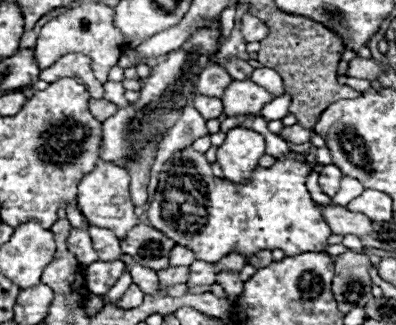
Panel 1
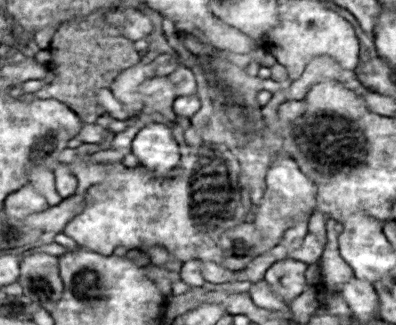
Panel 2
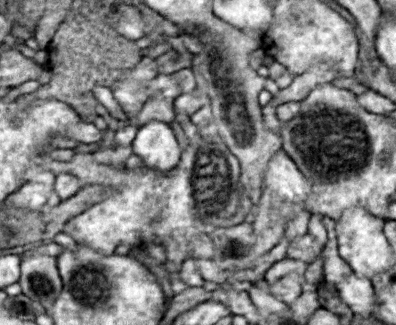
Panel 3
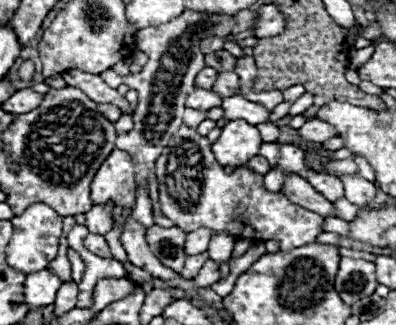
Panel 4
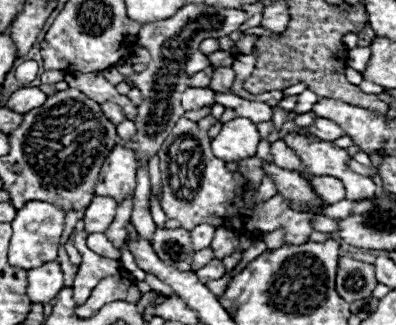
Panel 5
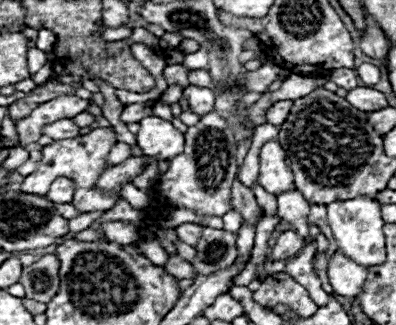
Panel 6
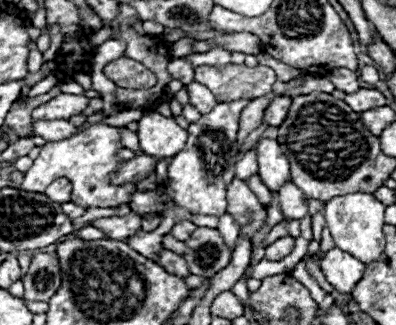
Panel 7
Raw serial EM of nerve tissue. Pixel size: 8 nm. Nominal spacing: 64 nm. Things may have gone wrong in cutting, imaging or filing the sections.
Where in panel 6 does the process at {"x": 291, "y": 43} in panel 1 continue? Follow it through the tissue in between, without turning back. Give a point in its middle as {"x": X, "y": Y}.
{"x": 79, "y": 55}

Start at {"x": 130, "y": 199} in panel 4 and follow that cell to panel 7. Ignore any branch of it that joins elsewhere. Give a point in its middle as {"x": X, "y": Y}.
{"x": 274, "y": 169}

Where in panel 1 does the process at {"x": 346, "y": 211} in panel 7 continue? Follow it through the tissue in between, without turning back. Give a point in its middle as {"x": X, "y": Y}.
{"x": 31, "y": 247}

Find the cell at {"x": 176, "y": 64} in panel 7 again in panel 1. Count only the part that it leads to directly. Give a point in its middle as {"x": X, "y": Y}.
{"x": 239, "y": 97}

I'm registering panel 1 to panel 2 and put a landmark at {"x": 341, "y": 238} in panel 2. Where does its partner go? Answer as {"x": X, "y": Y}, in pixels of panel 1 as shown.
{"x": 54, "y": 238}

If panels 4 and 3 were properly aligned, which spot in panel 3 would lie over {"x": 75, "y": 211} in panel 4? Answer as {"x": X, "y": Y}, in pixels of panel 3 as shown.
{"x": 320, "y": 211}

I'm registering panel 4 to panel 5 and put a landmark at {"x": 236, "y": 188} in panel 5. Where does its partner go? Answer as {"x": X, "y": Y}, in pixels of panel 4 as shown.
{"x": 236, "y": 188}

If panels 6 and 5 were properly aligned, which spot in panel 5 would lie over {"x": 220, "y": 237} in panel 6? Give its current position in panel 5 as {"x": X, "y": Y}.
{"x": 175, "y": 237}

